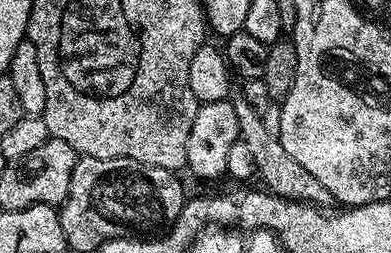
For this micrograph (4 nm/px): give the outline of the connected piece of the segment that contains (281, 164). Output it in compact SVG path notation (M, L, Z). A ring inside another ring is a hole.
M240 91L231 94L231 103L236 110L236 119L240 126L239 140L242 140L251 150L254 162L256 162L257 176L261 183L271 194L281 199L296 200L298 202L310 203L315 207L327 208L335 204L332 195L325 189L308 169L301 167L287 152L284 145L280 144L277 135L268 132L264 126L261 112L256 111L249 105L248 99Z

